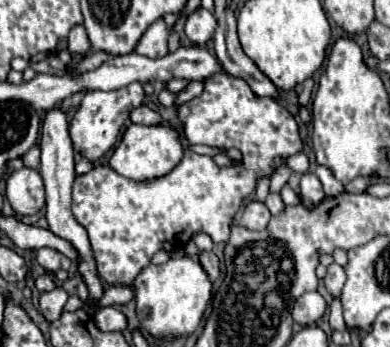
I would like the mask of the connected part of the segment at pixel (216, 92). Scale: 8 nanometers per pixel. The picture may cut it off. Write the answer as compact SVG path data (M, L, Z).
M217 72L209 76L205 92L179 108L179 120L183 124L183 134L191 144L207 144L217 148L235 146L243 152L243 164L219 168L209 156L185 152L183 160L171 172L153 180L137 182L117 174L111 166L95 166L91 172L77 176L73 186L73 214L89 234L99 276L107 284L131 284L137 274L151 264L155 252L175 252L177 248L183 248L197 232L209 234L215 244L227 242L231 220L241 208L241 202L255 192L257 178L263 174L271 174L281 160L285 160L289 154L297 154L303 150L303 140L299 136L299 126L295 118L273 98L255 96L243 78L235 78L227 72Z

